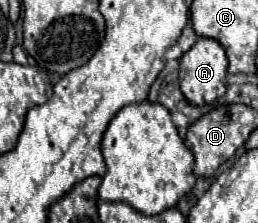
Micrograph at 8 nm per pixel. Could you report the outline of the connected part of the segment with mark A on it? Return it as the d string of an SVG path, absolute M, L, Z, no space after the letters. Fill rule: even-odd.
M201 36L193 48L189 52L185 52L179 60L181 68L179 68L179 84L181 84L181 92L185 94L185 98L191 104L211 104L217 98L221 98L227 90L227 56L225 56L225 48L213 40L213 38L205 38Z

